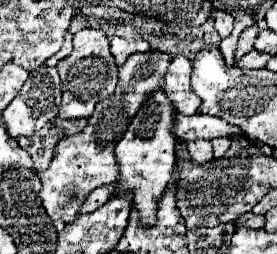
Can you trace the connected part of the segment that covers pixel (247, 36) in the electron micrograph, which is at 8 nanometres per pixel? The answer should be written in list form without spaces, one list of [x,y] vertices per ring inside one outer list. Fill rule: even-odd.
[[[252,25],[252,27],[248,27],[248,29],[242,31],[240,41],[238,41],[238,49],[236,49],[236,59],[240,59],[242,55],[246,55],[248,51],[252,51],[252,45],[254,45],[254,39],[258,37],[258,33],[260,33],[258,25]]]

